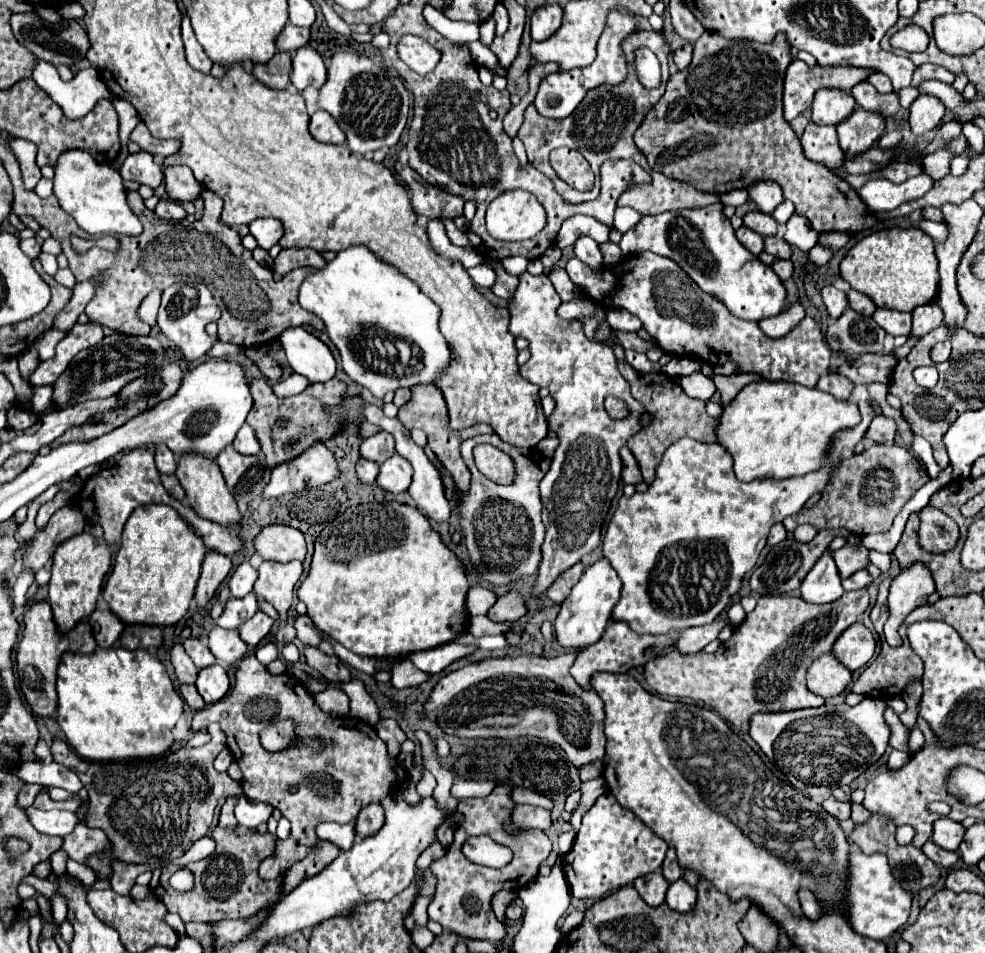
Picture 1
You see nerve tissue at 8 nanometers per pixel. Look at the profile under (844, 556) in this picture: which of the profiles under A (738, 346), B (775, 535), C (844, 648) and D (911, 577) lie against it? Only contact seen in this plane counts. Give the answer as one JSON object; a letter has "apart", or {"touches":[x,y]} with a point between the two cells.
{"A":"apart","B":"apart","C":"apart","D":"apart"}

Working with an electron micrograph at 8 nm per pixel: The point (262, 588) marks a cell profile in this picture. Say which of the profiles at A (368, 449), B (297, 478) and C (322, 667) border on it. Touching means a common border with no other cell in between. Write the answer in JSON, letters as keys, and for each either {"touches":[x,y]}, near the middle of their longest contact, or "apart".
{"A":"apart","B":"apart","C":"apart"}

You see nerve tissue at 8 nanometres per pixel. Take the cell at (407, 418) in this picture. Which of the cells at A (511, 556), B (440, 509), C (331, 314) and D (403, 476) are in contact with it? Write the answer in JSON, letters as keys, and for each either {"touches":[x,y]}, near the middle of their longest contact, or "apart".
{"A":{"touches":[466,463]},"B":{"touches":[403,424]},"C":{"touches":[421,383]},"D":"apart"}

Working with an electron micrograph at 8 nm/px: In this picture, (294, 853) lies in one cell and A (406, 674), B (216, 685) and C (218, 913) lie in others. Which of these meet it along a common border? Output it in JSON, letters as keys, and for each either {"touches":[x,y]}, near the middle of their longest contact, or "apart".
{"A":"apart","B":{"touches":[218,700]},"C":{"touches":[265,858]}}

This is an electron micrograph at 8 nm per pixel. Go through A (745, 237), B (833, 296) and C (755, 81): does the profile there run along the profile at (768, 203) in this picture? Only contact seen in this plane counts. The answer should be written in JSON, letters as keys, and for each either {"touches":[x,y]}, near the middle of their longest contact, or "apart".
{"A":"apart","B":"apart","C":{"touches":[770,180]}}

